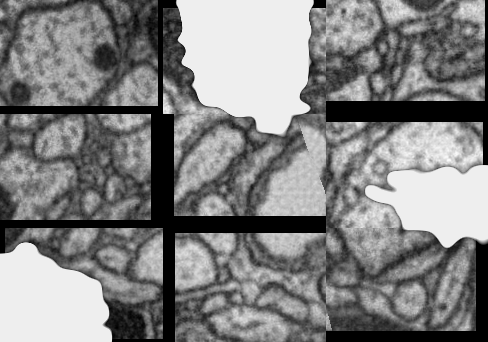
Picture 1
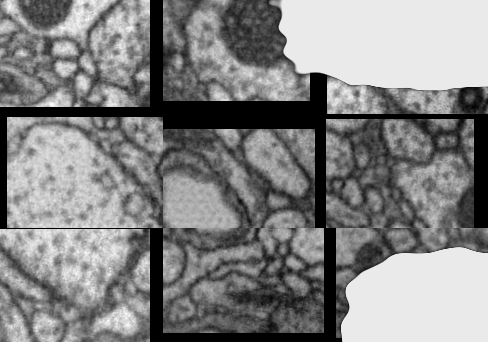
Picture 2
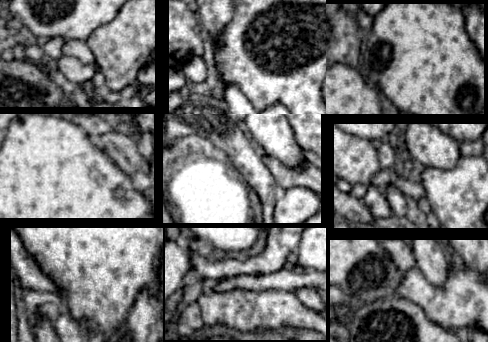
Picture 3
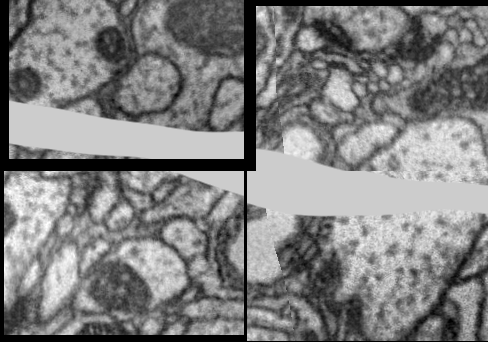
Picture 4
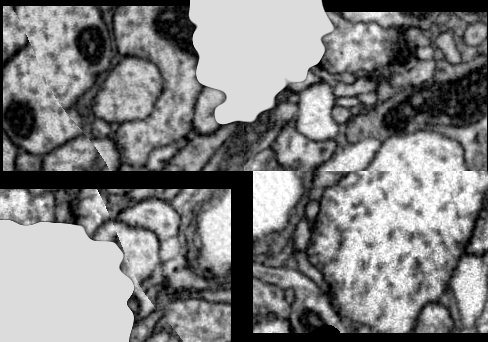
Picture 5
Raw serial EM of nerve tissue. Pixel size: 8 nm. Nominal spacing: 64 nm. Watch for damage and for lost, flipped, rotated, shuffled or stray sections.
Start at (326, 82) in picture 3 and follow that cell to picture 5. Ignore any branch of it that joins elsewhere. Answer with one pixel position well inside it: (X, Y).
(134, 85)

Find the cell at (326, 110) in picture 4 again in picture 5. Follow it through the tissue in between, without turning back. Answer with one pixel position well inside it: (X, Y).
(293, 151)

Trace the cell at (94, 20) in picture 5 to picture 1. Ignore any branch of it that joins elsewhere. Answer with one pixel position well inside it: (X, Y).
(62, 57)

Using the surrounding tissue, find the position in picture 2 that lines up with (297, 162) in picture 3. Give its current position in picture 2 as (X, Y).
(290, 182)

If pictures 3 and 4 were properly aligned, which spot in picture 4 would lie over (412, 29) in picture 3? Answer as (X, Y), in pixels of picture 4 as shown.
(82, 21)

